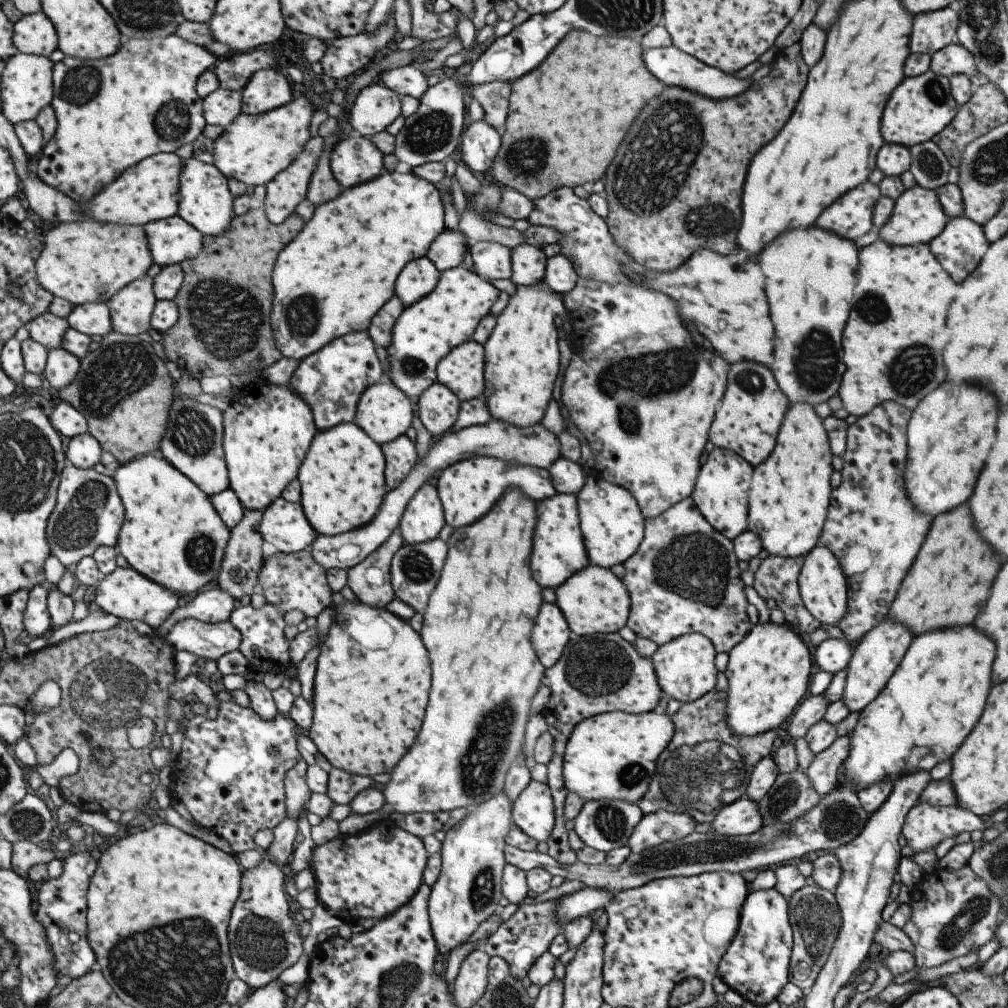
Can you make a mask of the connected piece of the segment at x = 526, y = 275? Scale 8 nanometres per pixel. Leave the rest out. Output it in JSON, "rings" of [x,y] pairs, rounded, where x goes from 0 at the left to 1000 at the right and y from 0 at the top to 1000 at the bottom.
{"rings":[[[519,241],[507,247],[506,278],[511,283],[528,283],[540,275],[542,255],[538,247]]]}

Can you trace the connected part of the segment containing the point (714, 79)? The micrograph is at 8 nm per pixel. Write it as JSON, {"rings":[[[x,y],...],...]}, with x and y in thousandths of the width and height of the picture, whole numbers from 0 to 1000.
{"rings":[[[668,45],[640,50],[640,52],[638,52],[638,63],[640,63],[640,67],[642,67],[652,79],[656,79],[658,83],[676,86],[677,88],[682,87],[682,89],[686,89],[686,91],[689,91],[689,93],[693,93],[693,95],[707,97],[707,99],[733,95],[747,83],[743,76],[735,78],[718,72],[709,66],[704,66],[698,62],[691,60],[688,56],[679,53]]]}

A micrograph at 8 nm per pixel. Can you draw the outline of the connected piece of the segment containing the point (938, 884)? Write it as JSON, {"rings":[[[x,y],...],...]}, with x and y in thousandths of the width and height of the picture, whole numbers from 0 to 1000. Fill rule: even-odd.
{"rings":[[[959,858],[944,864],[929,860],[923,865],[916,866],[914,873],[903,881],[902,889],[904,908],[894,923],[906,936],[905,947],[913,961],[926,960],[944,950],[954,949],[960,944],[969,944],[972,938],[986,929],[992,893],[982,884],[980,877]]]}

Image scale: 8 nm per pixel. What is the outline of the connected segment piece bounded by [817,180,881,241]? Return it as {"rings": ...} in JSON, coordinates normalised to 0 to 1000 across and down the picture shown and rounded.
{"rings":[[[858,179],[820,204],[811,216],[811,224],[847,239],[866,228],[865,206],[872,195],[871,185]]]}

